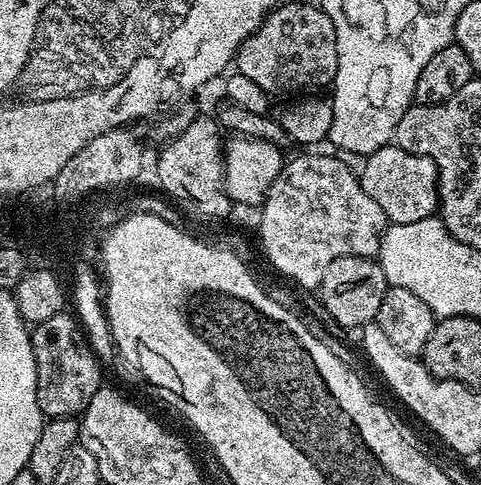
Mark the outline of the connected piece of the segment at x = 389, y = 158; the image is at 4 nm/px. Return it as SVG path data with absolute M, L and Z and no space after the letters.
M394 142L385 145L362 161L361 186L387 216L391 224L421 222L435 216L439 206L439 175L437 166L421 154L401 150Z

